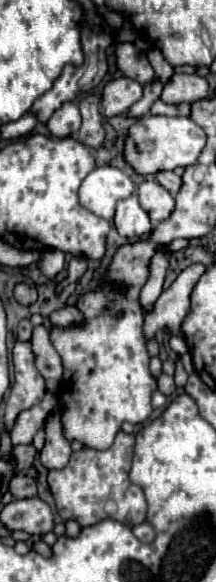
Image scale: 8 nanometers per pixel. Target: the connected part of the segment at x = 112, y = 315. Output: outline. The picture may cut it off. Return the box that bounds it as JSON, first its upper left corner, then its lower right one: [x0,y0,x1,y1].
[50,285,158,449]

